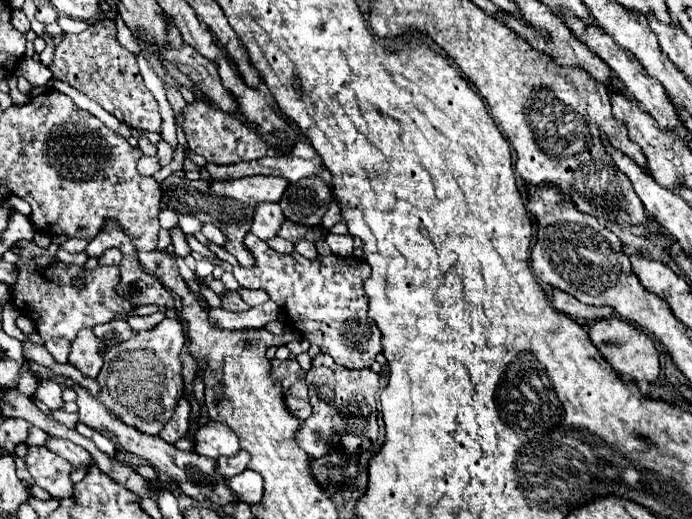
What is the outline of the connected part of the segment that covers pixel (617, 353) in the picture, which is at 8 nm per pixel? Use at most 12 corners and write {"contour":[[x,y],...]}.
{"contour":[[617,316],[589,324],[591,342],[631,380],[655,382],[659,352]]}

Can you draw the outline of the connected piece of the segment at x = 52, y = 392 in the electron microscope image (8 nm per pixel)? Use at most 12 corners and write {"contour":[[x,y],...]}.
{"contour":[[43,382],[35,394],[47,408],[63,408],[61,386]]}

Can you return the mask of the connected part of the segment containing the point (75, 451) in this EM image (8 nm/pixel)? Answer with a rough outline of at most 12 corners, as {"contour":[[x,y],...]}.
{"contour":[[49,436],[45,448],[73,464],[93,466],[91,454],[69,440]]}

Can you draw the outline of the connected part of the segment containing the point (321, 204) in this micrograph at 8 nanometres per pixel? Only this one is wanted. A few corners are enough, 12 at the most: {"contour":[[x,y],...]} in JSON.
{"contour":[[317,176],[289,184],[279,200],[287,220],[319,226],[331,188]]}

